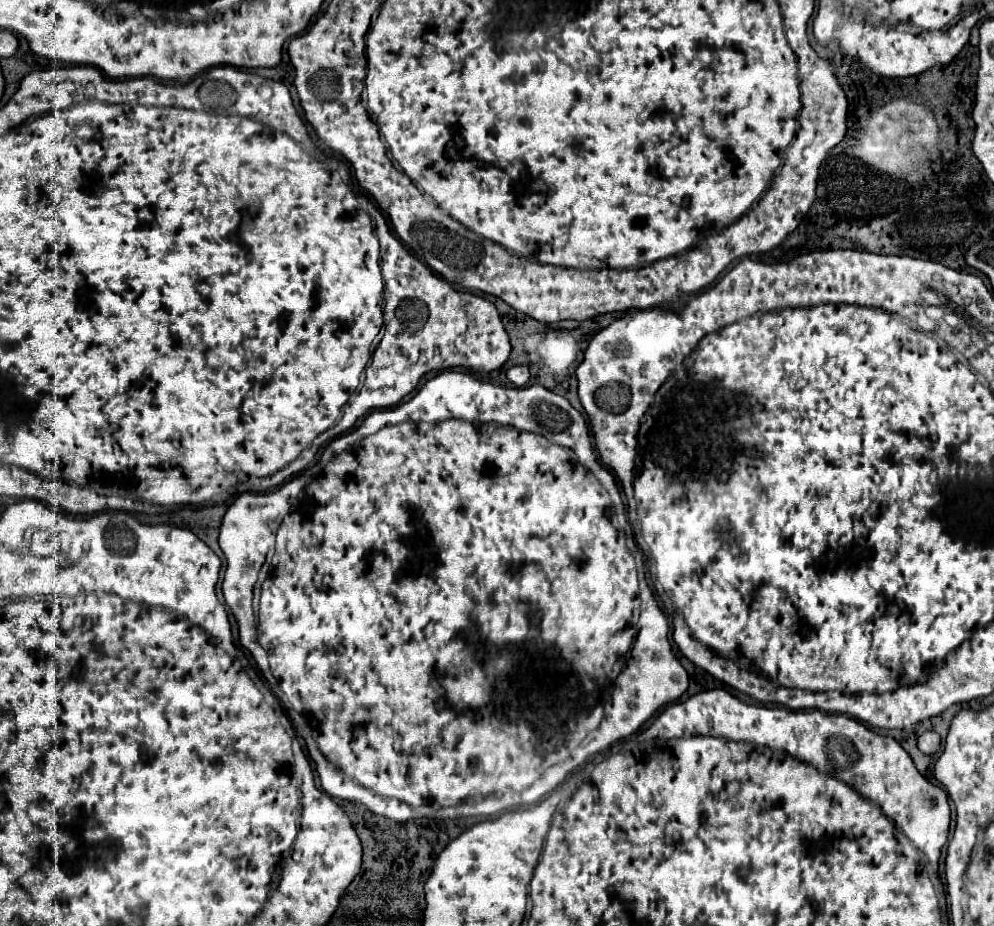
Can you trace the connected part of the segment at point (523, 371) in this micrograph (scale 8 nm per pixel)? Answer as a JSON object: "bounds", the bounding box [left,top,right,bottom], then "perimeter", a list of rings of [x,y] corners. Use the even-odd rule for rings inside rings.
{"bounds":[507,365,531,387],"perimeter":[[[523,365],[523,367],[511,367],[509,371],[507,371],[507,377],[509,377],[509,381],[515,385],[515,387],[525,387],[527,383],[529,383],[529,379],[531,379],[531,375],[529,375],[529,369]]]}

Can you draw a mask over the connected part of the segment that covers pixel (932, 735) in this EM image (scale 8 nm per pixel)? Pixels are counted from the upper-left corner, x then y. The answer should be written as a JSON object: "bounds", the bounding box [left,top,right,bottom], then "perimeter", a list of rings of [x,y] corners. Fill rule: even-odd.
{"bounds":[919,731,941,755],"perimeter":[[[925,731],[925,733],[919,737],[919,749],[921,749],[925,755],[933,755],[933,753],[939,749],[939,743],[941,743],[941,737],[939,737],[935,731]]]}

